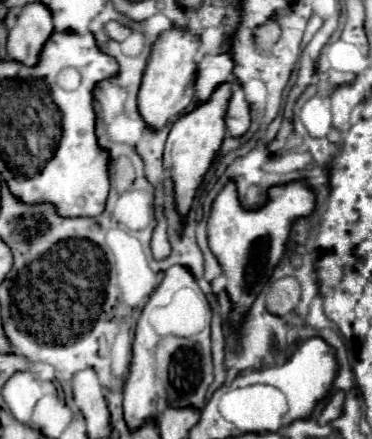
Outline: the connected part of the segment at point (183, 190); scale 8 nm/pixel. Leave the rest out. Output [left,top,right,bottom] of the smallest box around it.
[164,83,232,215]

